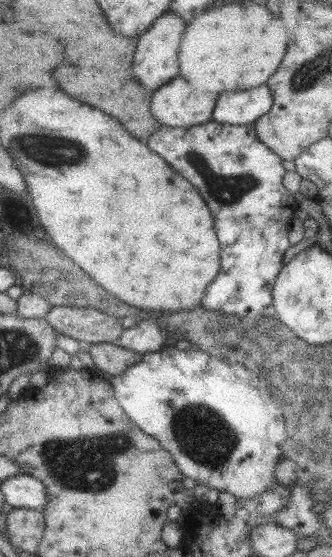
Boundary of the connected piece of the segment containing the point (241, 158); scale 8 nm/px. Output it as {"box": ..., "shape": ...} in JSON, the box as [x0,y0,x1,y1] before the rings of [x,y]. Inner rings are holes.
{"box":[144,119,299,318],"shape":[[[212,119],[190,127],[158,126],[144,139],[144,143],[198,190],[214,219],[214,229],[220,243],[220,270],[206,286],[200,307],[230,313],[238,318],[274,317],[272,287],[282,268],[283,255],[291,246],[287,233],[294,210],[299,206],[293,193],[282,185],[285,169],[280,157],[256,137],[252,124],[228,125]]]}

